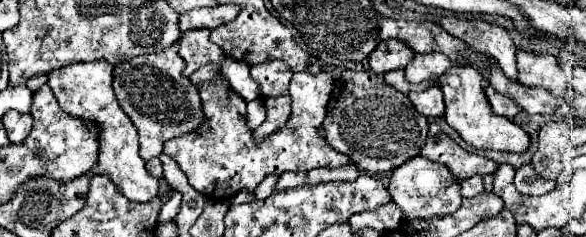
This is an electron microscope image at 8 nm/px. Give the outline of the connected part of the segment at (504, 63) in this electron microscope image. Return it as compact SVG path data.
M440 17L438 21L442 29L446 29L450 35L462 39L472 49L492 55L504 75L508 79L516 79L516 47L512 43L510 33L496 25L482 19L458 19L458 17Z

